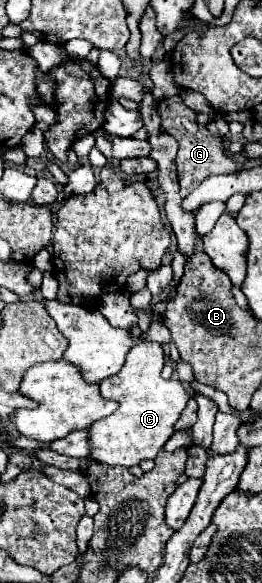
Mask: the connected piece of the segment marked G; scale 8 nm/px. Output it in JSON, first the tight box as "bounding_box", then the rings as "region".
{"bounding_box":[157,95,237,197],"region":[[[179,95],[159,101],[157,109],[159,109],[159,117],[161,117],[161,129],[167,131],[169,135],[173,135],[179,143],[179,153],[177,153],[175,163],[177,163],[177,175],[179,175],[179,185],[181,185],[181,197],[187,197],[195,187],[199,187],[199,183],[203,179],[207,179],[211,175],[237,171],[237,163],[223,149],[223,139],[213,137],[203,125],[197,125],[197,121],[195,121],[197,113],[193,109],[189,109]]]}

